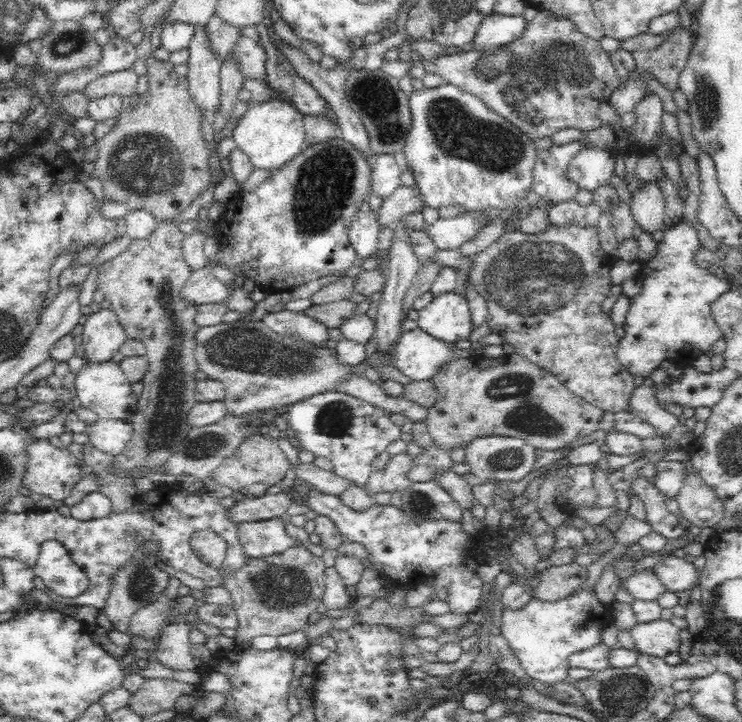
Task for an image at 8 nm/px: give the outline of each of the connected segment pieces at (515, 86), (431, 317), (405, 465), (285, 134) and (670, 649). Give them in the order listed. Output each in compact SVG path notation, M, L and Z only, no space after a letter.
M540 9L535 19L531 23L527 23L522 36L514 40L514 42L510 42L510 44L505 44L504 47L488 48L488 50L471 49L470 51L459 55L458 52L455 52L454 54L445 57L436 56L433 63L424 59L419 62L422 62L425 65L426 72L438 73L438 75L442 77L442 80L444 80L444 83L454 84L460 87L462 91L474 93L474 95L484 101L490 109L502 115L502 117L516 125L516 127L520 128L524 133L528 133L533 140L551 136L555 132L568 128L575 128L583 131L598 129L602 125L601 120L598 120L597 117L597 108L599 107L599 104L606 102L610 93L621 85L620 79L614 70L614 66L610 63L610 59L608 59L609 52L604 51L599 40L594 40L593 38L582 34L571 20L562 17L559 17L558 19L548 19L545 15L546 13L548 13L548 11Z
M442 292L419 310L418 326L445 343L468 339L474 329L470 305L458 292Z
M406 449L397 455L392 455L382 470L373 471L368 482L364 485L364 491L374 496L377 492L396 492L406 490L413 481L408 477L408 472L416 466L414 458Z
M270 99L255 103L243 114L238 126L233 131L236 148L244 152L251 161L252 167L262 171L280 169L293 160L306 146L304 115L290 102L282 99Z
M668 620L638 622L629 629L636 643L635 649L641 654L651 655L660 659L679 652L682 638L680 630Z

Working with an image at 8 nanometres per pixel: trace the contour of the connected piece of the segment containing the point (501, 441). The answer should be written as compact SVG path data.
M502 435L484 436L475 438L465 446L465 461L470 467L470 473L479 476L485 481L519 481L533 467L536 458L536 455L534 455L535 449L521 438Z

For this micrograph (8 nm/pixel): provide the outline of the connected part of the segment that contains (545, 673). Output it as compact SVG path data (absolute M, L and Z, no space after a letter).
M592 591L570 594L567 598L562 598L556 602L540 602L533 598L522 608L516 608L516 610L503 605L502 613L503 625L499 635L508 643L512 655L518 658L530 677L549 685L556 685L558 682L568 680L567 669L569 668L570 654L578 652L578 650L592 648L594 644L601 642L601 629L613 624L609 605L598 601L596 597L592 597Z

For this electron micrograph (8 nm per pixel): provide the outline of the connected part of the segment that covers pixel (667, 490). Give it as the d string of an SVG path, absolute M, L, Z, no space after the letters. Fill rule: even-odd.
M660 460L654 464L656 474L653 476L654 485L664 496L675 497L688 480L689 465L682 461Z

